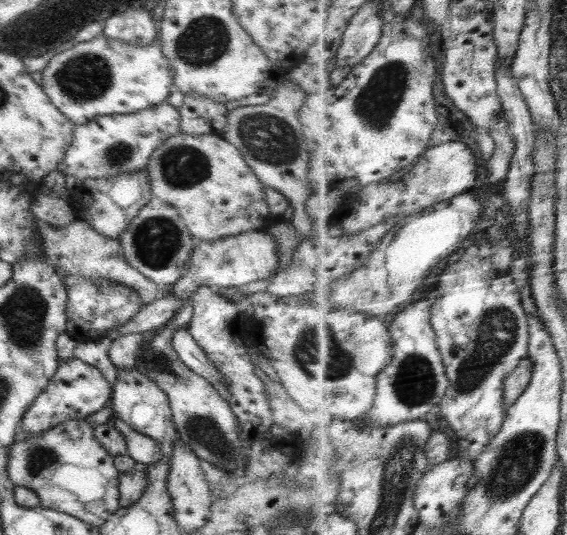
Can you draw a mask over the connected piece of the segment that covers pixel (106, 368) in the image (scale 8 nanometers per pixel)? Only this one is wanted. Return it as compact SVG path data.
M108 337L100 340L87 340L87 342L76 343L76 347L73 349L75 358L98 368L111 386L116 382L118 373L112 360L109 360L109 356L107 356L107 350L110 349L112 342L113 340Z

